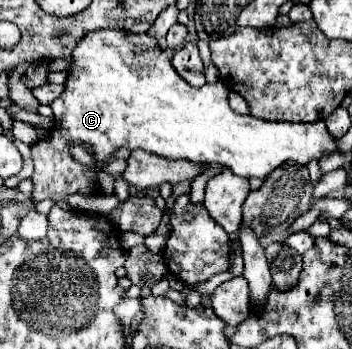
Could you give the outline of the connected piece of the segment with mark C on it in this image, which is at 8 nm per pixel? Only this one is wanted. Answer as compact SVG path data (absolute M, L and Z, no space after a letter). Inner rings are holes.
M125 28L93 30L89 32L89 36L85 36L85 40L77 42L77 48L73 48L69 58L71 62L65 70L67 72L67 80L63 84L65 88L61 96L51 104L53 116L55 116L51 136L47 142L35 144L33 146L35 152L31 152L33 164L35 164L33 202L45 200L45 198L51 198L53 202L57 202L65 194L73 194L77 190L83 194L91 194L99 188L99 182L91 170L87 168L71 170L75 168L69 148L67 148L71 140L77 144L89 142L95 150L97 164L107 160L117 148L127 148L127 150L143 148L147 152L161 154L165 158L185 158L197 164L203 164L203 162L221 164L245 178L253 178L253 176L265 178L269 176L273 168L285 162L297 162L305 166L311 158L321 158L323 154L335 150L335 138L329 134L323 120L317 120L311 124L293 124L293 122L269 122L269 120L261 120L255 116L241 116L231 110L229 106L231 90L221 80L213 84L205 84L201 88L193 88L177 74L177 70L171 64L169 54L159 48L157 38L149 36L147 32L133 34L133 32L127 32ZM163 106L181 106L183 110L187 110L189 118L177 120L173 118L171 112L169 114L163 112Z

